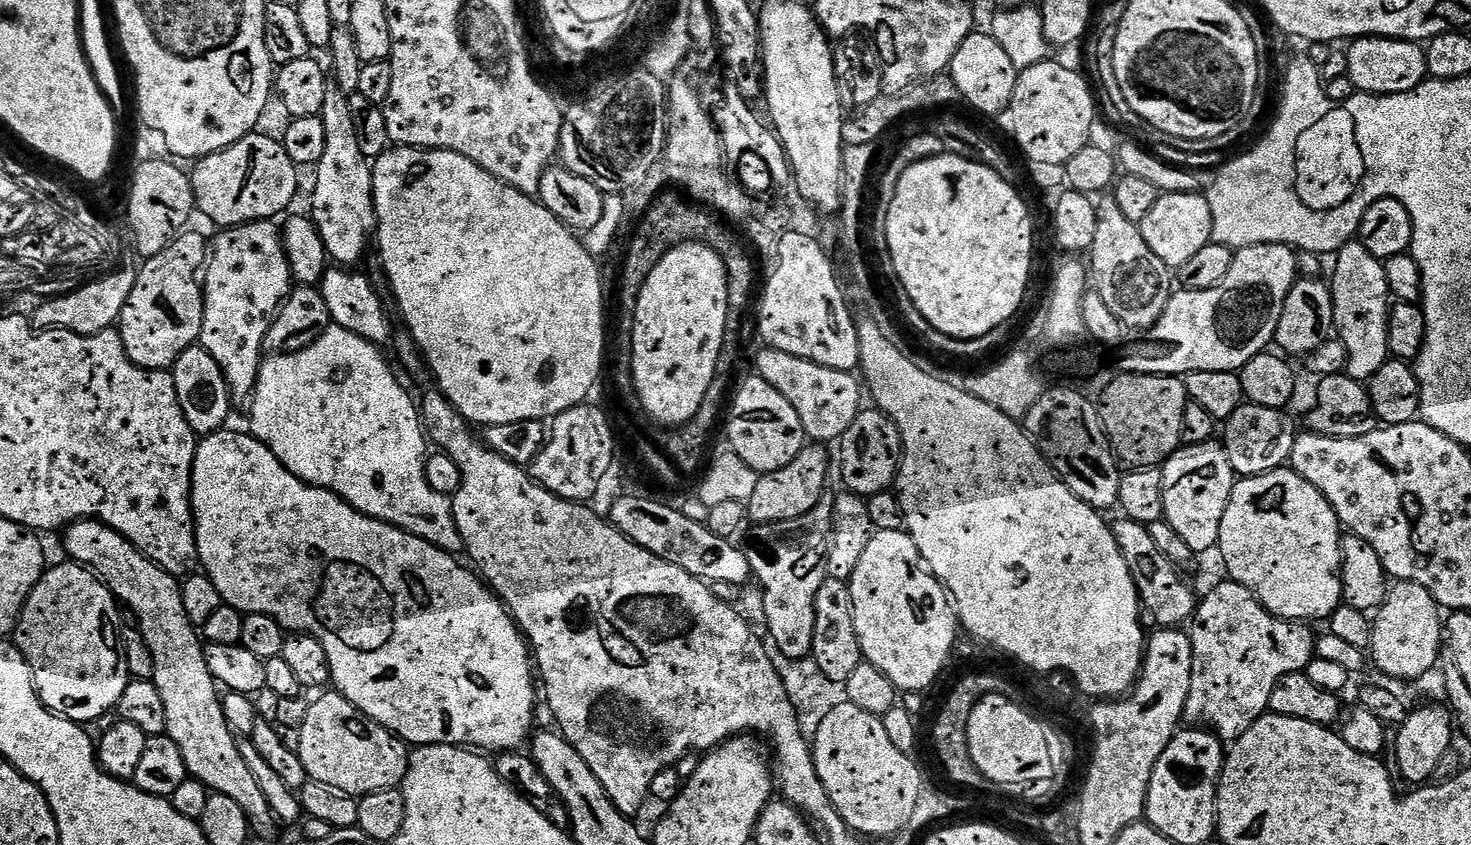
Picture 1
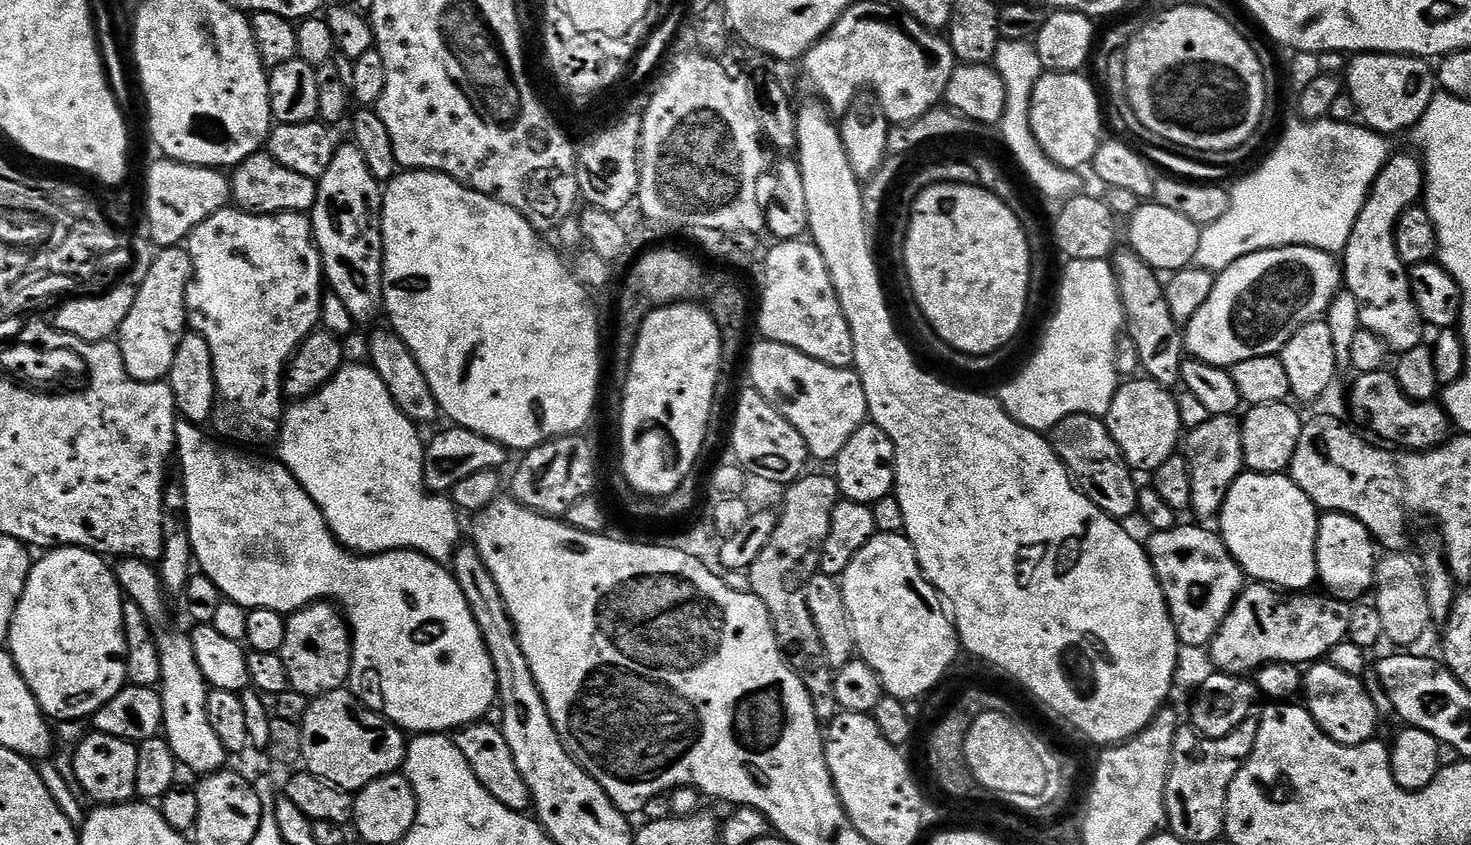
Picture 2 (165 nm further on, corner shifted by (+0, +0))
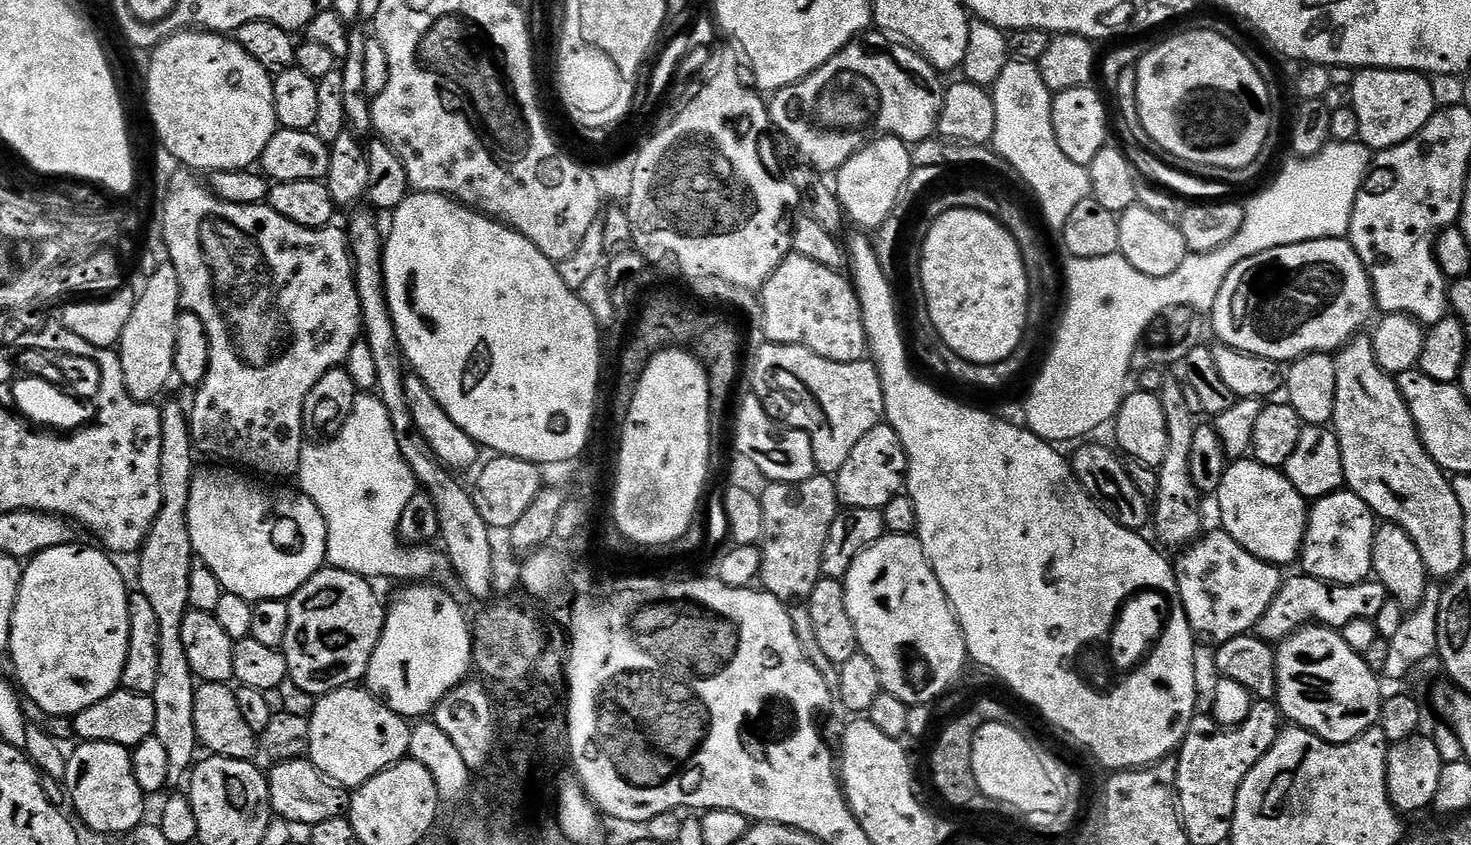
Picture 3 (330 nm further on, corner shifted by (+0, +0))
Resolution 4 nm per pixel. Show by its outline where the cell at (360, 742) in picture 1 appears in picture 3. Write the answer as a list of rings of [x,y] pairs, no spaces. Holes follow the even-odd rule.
[[[364,686],[340,688],[319,697],[308,722],[307,759],[323,776],[349,790],[361,788],[367,780],[409,755],[409,721],[390,710],[383,700],[377,700]]]

